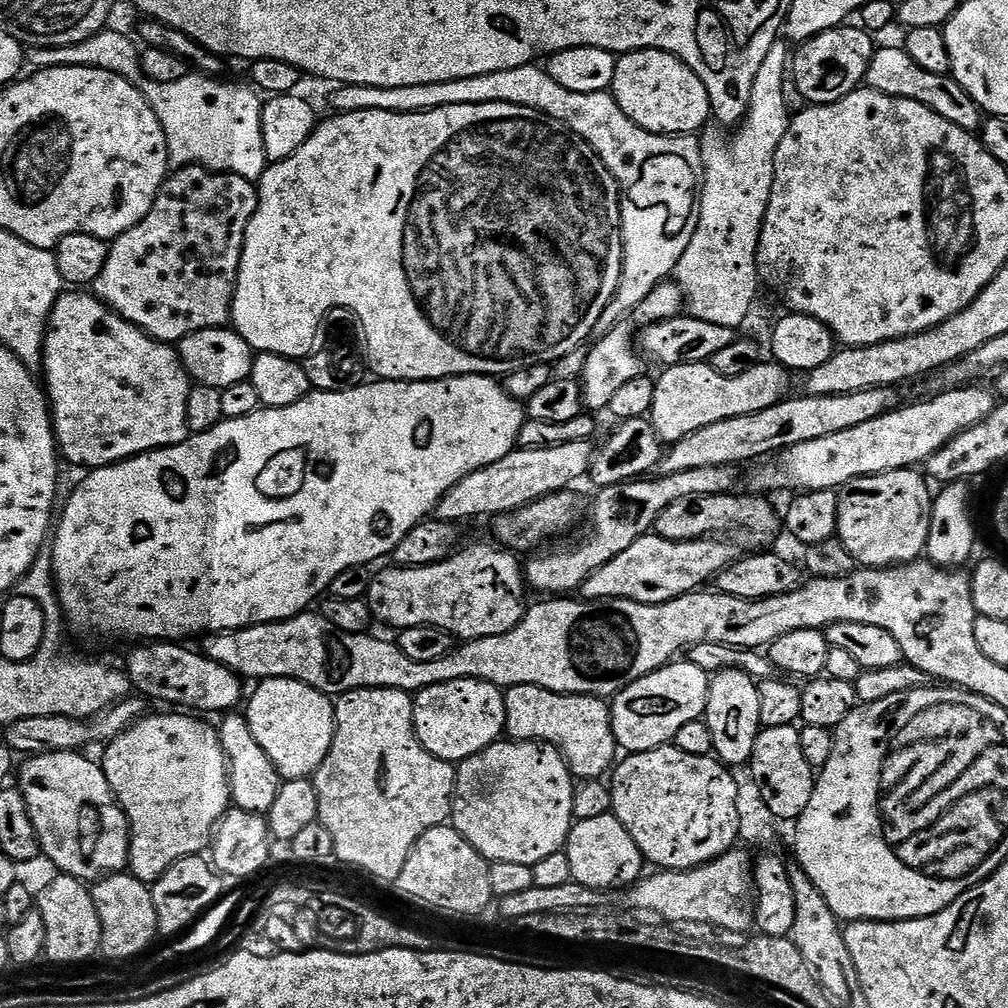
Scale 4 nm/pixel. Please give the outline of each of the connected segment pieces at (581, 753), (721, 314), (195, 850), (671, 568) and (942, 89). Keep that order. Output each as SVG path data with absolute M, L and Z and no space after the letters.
M519 684L504 692L504 731L511 739L553 744L568 763L568 771L580 780L598 780L617 763L618 745L612 729L612 710L607 699L551 692L542 686Z
M784 42L770 46L770 54L766 54L766 59L758 70L758 78L754 78L748 113L735 129L736 137L724 140L720 132L705 131L700 140L699 167L702 169L702 183L698 188L696 232L690 238L690 246L686 246L686 254L682 254L678 262L674 280L684 294L687 315L702 322L714 322L714 326L739 329L740 323L751 314L752 303L756 300L756 251L774 186L774 154L778 154L778 142L782 142L790 119L788 100L784 97L786 69L790 64L790 48L788 52L787 46L789 47Z
M160 710L157 716L146 714L141 720L131 724L122 734L118 734L118 738L107 741L106 747L103 749L104 760L102 759L102 767L106 774L106 782L110 782L112 793L116 796L120 808L126 814L128 819L128 833L130 834L130 842L128 843L128 868L131 875L137 876L144 884L149 886L156 883L158 878L162 878L162 874L166 874L166 870L170 866L174 866L176 860L181 860L187 856L201 855L209 847L210 841L214 835L214 829L224 813L228 811L232 804L232 791L228 785L228 759L224 756L224 751L220 745L220 733L215 727L212 728L207 724L207 719L201 718L196 714L185 714L180 710Z
M655 534L640 536L634 546L622 550L618 558L606 562L597 572L592 572L586 578L582 589L586 600L633 600L643 604L661 604L670 602L687 592L703 589L707 582L715 581L716 576L726 566L738 559L738 551L732 544L727 544L724 538L705 538L703 540L667 540Z
M877 47L870 62L866 84L867 87L887 96L922 102L927 108L934 110L934 114L942 114L946 122L954 122L954 126L967 132L975 133L981 127L982 110L976 105L974 98L970 98L970 94L962 90L959 82L950 74L943 76L930 74L930 70L922 70L922 66L918 66L918 62L914 62L914 58L910 58L910 54L906 54L903 47Z

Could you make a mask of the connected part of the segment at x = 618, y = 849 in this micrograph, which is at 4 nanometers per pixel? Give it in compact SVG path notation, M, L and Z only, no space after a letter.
M611 812L602 814L602 818L575 821L568 831L566 851L573 881L601 894L607 894L611 888L627 889L641 879L643 868L646 868L644 855L638 850L634 838L630 838L626 826L622 826Z

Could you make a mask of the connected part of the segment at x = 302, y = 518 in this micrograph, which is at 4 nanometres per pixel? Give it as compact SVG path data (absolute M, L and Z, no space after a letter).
M447 376L441 380L382 380L376 378L373 381L373 384L365 382L359 384L356 388L342 390L341 392L318 392L313 390L298 402L294 402L294 406L286 406L285 408L266 408L261 406L254 414L246 414L246 418L223 419L218 426L214 426L205 432L189 435L188 439L183 440L180 444L175 444L169 448L155 448L152 452L143 452L140 456L132 456L128 460L120 460L117 464L111 464L105 468L91 469L84 479L81 480L80 485L76 487L74 494L70 494L70 498L63 501L62 508L64 508L64 513L61 516L59 513L58 523L55 525L54 535L50 540L54 591L65 621L71 627L73 624L80 632L92 631L97 632L100 636L117 636L120 640L136 640L132 642L184 642L187 641L187 636L198 635L197 637L199 637L201 634L214 632L233 632L239 628L249 628L255 624L273 624L279 620L289 620L292 616L298 616L301 612L309 611L331 589L334 578L338 578L338 574L342 574L342 570L372 566L375 560L380 560L383 556L384 559L391 557L392 551L398 546L398 542L402 542L402 538L406 538L406 534L410 534L410 530L414 530L414 526L418 526L423 520L429 519L435 513L440 499L455 484L462 482L462 478L466 478L486 466L494 466L494 462L506 458L506 454L510 454L517 449L518 434L522 430L526 419L526 408L521 401L515 400L508 393L499 379L490 376Z

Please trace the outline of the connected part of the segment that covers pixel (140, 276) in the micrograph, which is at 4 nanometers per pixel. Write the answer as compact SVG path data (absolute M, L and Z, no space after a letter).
M195 166L175 169L158 190L150 214L146 214L146 218L142 218L142 222L138 222L138 226L126 230L126 234L122 234L111 241L106 266L102 266L102 274L98 274L96 281L90 285L91 291L103 304L107 304L113 312L117 312L123 320L128 320L134 326L138 326L146 335L159 340L161 344L176 346L179 345L181 340L185 340L186 337L198 330L225 327L232 319L232 299L236 289L236 279L240 273L246 226L250 222L250 218L254 218L254 210L257 206L258 188L251 180L235 176L229 172L211 172L208 168L197 168Z

